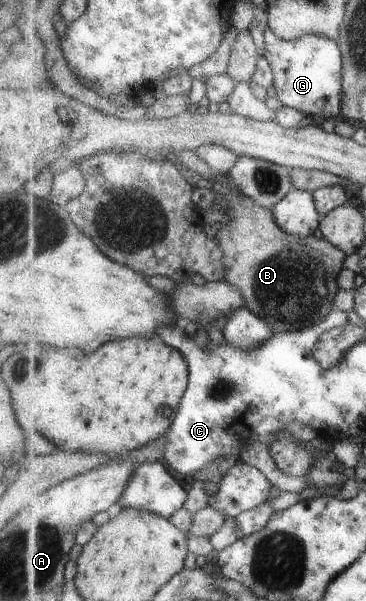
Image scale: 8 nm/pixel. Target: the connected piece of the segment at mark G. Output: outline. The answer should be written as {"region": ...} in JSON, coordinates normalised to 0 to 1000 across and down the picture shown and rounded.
{"region":[[[732,45],[724,55],[727,97],[754,125],[757,163],[776,176],[869,198],[934,196],[943,163],[937,78],[902,62],[844,57],[809,67],[776,67]]]}

